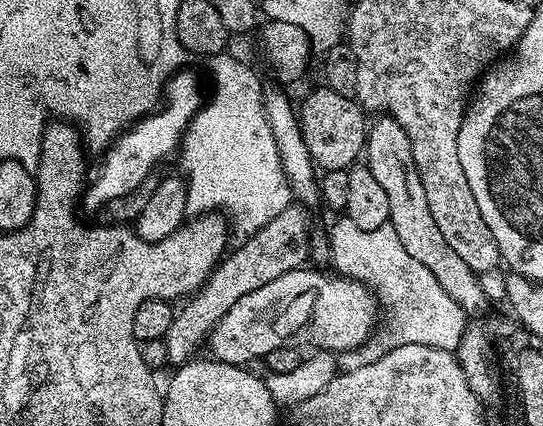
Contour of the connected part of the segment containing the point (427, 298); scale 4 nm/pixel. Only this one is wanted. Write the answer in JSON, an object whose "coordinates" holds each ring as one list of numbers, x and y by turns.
{"coordinates":[[340,218,326,241,330,263,336,267,333,269,372,289,379,303,388,307,388,348,417,344,452,352,460,344,466,327,466,313,446,290,442,290,438,278,434,278,418,258,406,254,391,224,378,226,378,230,358,230,354,222]]}

